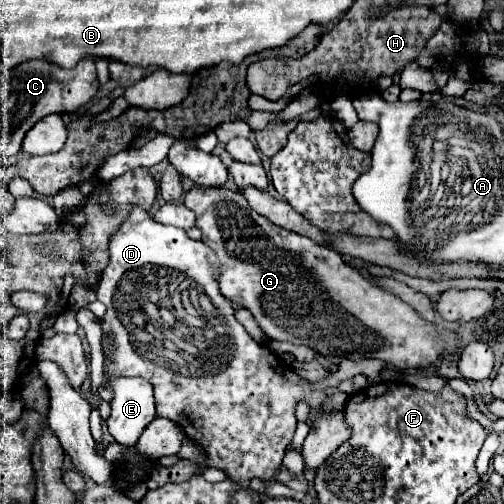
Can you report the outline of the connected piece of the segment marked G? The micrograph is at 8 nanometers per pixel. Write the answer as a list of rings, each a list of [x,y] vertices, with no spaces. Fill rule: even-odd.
[[[193,188],[185,194],[185,206],[197,214],[197,228],[203,230],[201,240],[219,258],[221,294],[247,308],[271,340],[305,344],[323,356],[379,358],[397,370],[427,368],[443,354],[455,354],[463,348],[455,332],[427,322],[415,308],[373,286],[359,270],[345,264],[335,250],[319,246],[311,238],[285,230],[257,214],[241,192]],[[365,288],[367,318],[363,312]]]

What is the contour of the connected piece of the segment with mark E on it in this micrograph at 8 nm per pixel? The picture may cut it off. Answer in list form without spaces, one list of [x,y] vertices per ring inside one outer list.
[[[103,374],[103,386],[113,392],[113,398],[109,400],[111,416],[107,420],[111,436],[123,446],[135,446],[145,426],[157,416],[153,386],[141,376],[107,376],[107,374]]]

